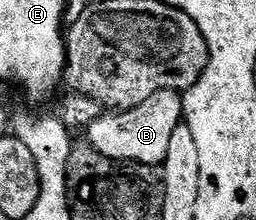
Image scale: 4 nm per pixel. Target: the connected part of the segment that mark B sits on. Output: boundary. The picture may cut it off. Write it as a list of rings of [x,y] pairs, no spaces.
[[[162,91],[153,93],[149,101],[141,101],[141,105],[137,105],[132,111],[116,110],[114,113],[104,113],[85,128],[86,142],[97,153],[110,159],[152,163],[169,151],[173,129],[177,129],[181,122],[184,122],[183,95],[178,91]]]

